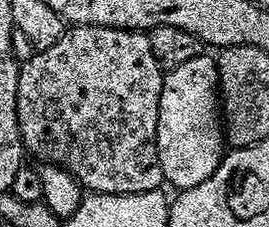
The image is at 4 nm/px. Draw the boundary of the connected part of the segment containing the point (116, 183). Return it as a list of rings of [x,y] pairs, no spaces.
[[[73,27],[65,31],[60,41],[48,52],[33,55],[32,59],[21,67],[20,81],[16,87],[16,123],[21,141],[31,155],[33,152],[38,159],[44,160],[40,162],[69,172],[80,183],[80,187],[89,193],[102,196],[133,196],[159,189],[162,184],[162,173],[156,154],[156,131],[165,75],[165,69],[161,68],[154,58],[154,52],[150,50],[150,42],[144,32],[125,32],[122,28]]]

